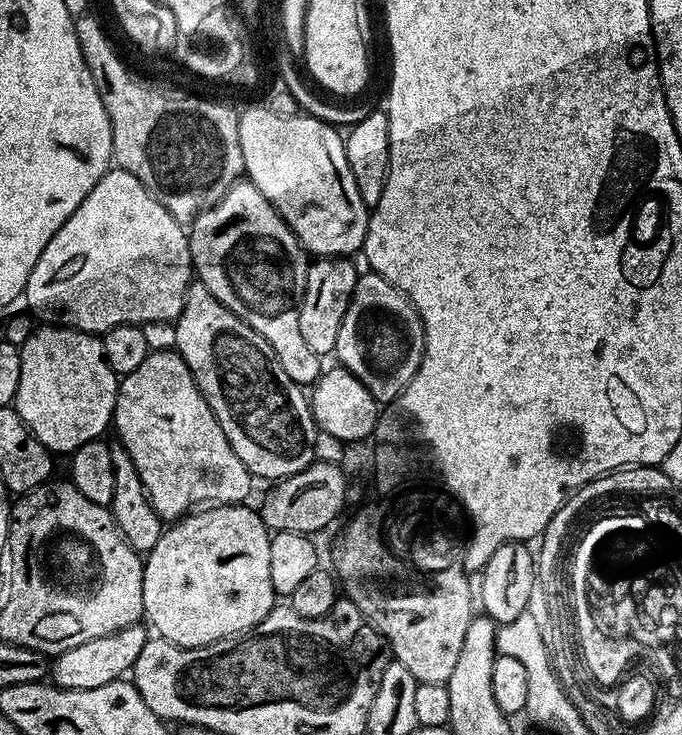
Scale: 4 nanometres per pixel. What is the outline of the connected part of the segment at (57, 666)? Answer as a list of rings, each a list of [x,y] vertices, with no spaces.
[[[143,623],[131,624],[102,638],[90,638],[90,642],[82,642],[82,646],[74,646],[59,653],[51,661],[51,683],[66,690],[95,690],[98,686],[106,686],[106,682],[127,677],[134,662],[138,662],[138,654],[142,654],[142,646],[146,646],[149,638],[149,629]]]

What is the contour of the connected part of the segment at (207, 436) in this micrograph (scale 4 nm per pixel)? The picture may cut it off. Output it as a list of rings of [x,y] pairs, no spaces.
[[[175,350],[167,352],[149,351],[146,362],[142,362],[142,366],[138,366],[138,370],[134,370],[130,375],[123,377],[119,381],[116,393],[116,409],[112,415],[112,424],[114,425],[114,432],[116,428],[117,434],[120,435],[120,440],[118,440],[119,447],[125,448],[130,454],[130,458],[138,470],[138,478],[142,480],[142,486],[148,495],[148,500],[154,506],[156,513],[160,515],[161,521],[175,522],[181,516],[193,511],[197,506],[204,506],[209,502],[215,502],[216,504],[243,504],[249,499],[247,496],[252,492],[254,477],[252,473],[246,470],[246,466],[238,458],[238,454],[234,454],[226,434],[222,434],[222,426],[218,426],[218,422],[214,418],[206,398],[198,390],[198,386],[192,377],[192,372],[186,366],[186,362],[181,358],[179,352]]]

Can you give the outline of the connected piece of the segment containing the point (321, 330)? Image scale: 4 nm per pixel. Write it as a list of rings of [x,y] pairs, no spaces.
[[[320,258],[308,265],[304,297],[300,303],[300,329],[310,350],[321,358],[331,357],[336,350],[338,330],[342,330],[342,318],[346,318],[358,279],[358,271],[352,263],[348,258]]]

